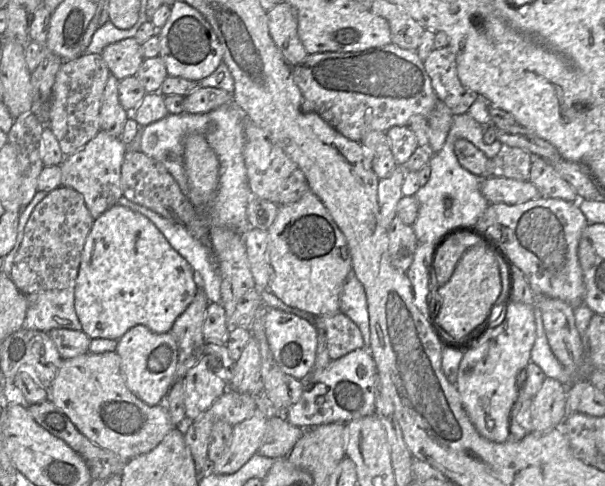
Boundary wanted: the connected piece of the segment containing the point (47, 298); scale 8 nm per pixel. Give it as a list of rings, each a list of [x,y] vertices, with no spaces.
[[[74,288],[25,295],[28,308],[22,328],[44,332],[60,328],[82,331],[74,307]]]

